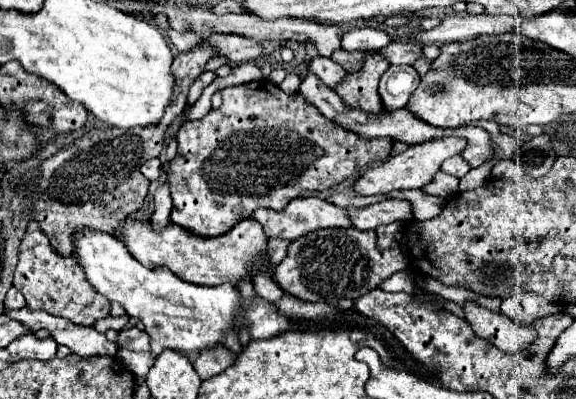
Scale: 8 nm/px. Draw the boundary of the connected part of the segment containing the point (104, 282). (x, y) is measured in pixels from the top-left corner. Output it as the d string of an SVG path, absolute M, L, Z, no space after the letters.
M84 227L74 231L72 235L74 239L74 251L72 257L76 259L76 263L82 267L86 279L98 289L98 293L102 293L104 297L108 297L110 301L118 301L124 305L126 313L132 317L138 317L144 323L144 331L152 337L152 353L136 353L136 351L128 351L124 347L118 348L118 359L120 363L130 369L136 377L144 379L150 365L154 363L154 359L164 351L164 349L174 349L180 351L184 355L200 355L202 351L210 351L216 349L218 345L224 347L226 335L232 331L236 333L236 337L240 339L240 331L238 331L238 319L244 319L244 325L250 333L252 341L260 341L260 339L270 339L276 337L280 333L286 331L294 331L300 329L300 325L304 323L300 317L292 317L286 313L280 313L278 307L272 301L266 301L260 295L254 295L248 303L242 299L242 291L238 287L234 287L232 283L222 283L222 285L214 285L214 287L206 287L206 285L194 285L194 283L186 283L178 277L174 277L174 273L166 267L146 267L142 265L136 257L130 255L130 251L126 249L124 241L120 241L118 237L92 229L92 227Z

